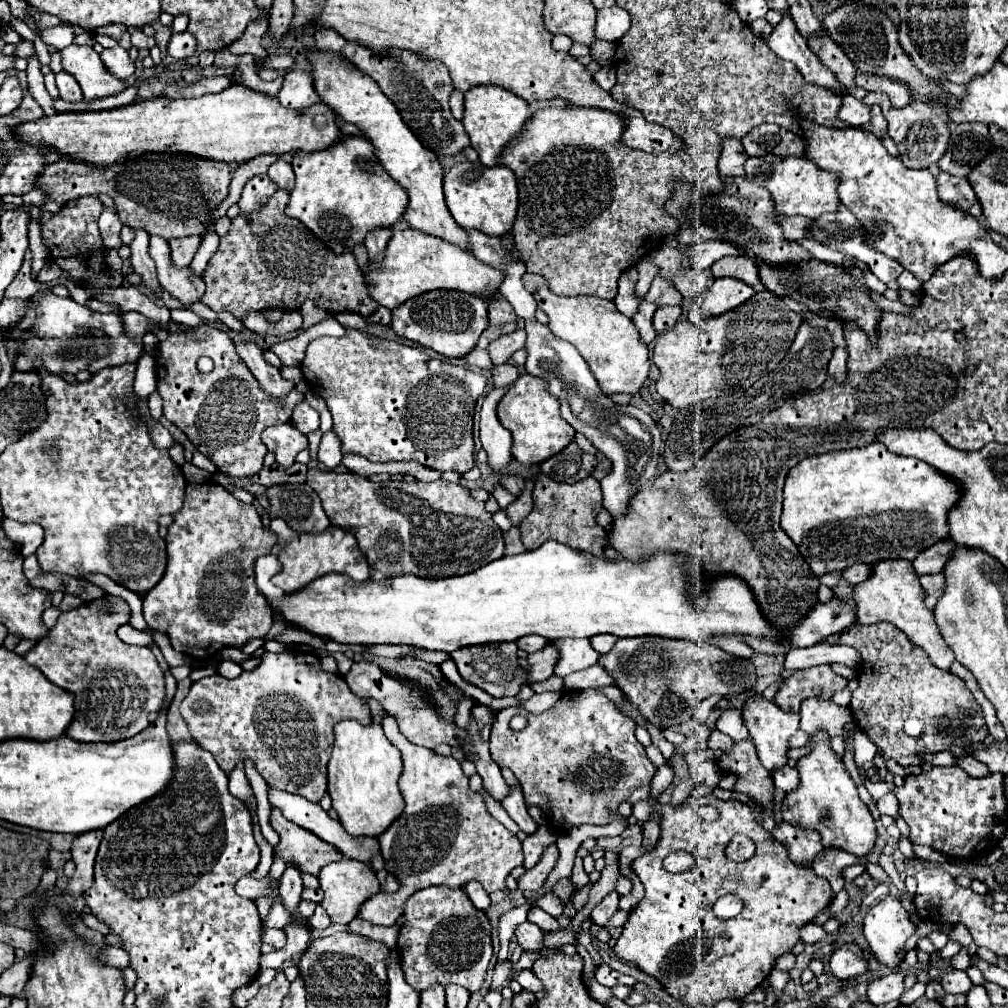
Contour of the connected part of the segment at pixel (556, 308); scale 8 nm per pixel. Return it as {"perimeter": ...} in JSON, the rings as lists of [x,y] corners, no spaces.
{"perimeter":[[[525,273],[523,285],[535,295],[539,309],[549,317],[549,329],[555,337],[569,341],[587,361],[601,391],[611,393],[637,393],[649,375],[649,351],[639,341],[639,331],[629,317],[619,313],[613,301],[599,297],[559,297],[551,293],[543,275]]]}

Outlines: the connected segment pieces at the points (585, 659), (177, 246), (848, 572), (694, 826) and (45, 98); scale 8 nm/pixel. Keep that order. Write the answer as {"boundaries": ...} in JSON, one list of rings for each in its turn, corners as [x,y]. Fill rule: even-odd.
{"boundaries":[[[[589,639],[579,641],[553,641],[559,647],[559,663],[555,667],[555,675],[567,677],[575,671],[587,669],[597,663],[599,653],[591,647]]],[[[197,235],[169,240],[173,264],[181,269],[187,267],[199,249],[199,243],[201,243],[201,237]]],[[[851,565],[851,567],[843,569],[843,579],[847,579],[853,585],[857,581],[865,581],[867,575],[871,575],[871,567],[869,565]]],[[[689,797],[677,807],[669,803],[667,805],[659,803],[657,799],[645,799],[633,805],[632,814],[639,821],[651,819],[652,813],[657,813],[661,817],[659,841],[653,851],[639,857],[631,865],[637,877],[641,879],[641,883],[645,885],[645,899],[629,913],[629,919],[623,925],[617,943],[613,945],[613,953],[619,959],[633,963],[643,973],[657,979],[663,985],[663,989],[683,1005],[713,1007],[723,999],[739,1001],[769,977],[777,957],[793,949],[793,945],[799,939],[799,927],[811,923],[815,915],[831,901],[831,885],[827,879],[817,877],[813,869],[803,869],[793,865],[787,857],[787,849],[779,841],[771,839],[771,835],[763,829],[763,825],[753,819],[751,809],[737,799],[721,801],[715,797],[701,797],[699,801],[695,797]],[[701,803],[715,805],[721,811],[721,819],[717,823],[701,821],[697,817],[697,807]],[[735,833],[743,833],[751,837],[757,847],[755,855],[743,863],[735,863],[725,857],[725,847]],[[675,851],[691,853],[695,859],[693,869],[685,873],[667,873],[661,863],[669,853]],[[727,893],[739,895],[745,905],[737,917],[729,921],[721,921],[713,915],[713,903]]],[[[37,55],[29,57],[29,67],[27,67],[27,85],[29,85],[31,97],[33,97],[33,99],[43,107],[45,115],[55,115],[53,99],[51,99],[51,95],[49,95],[47,89],[45,89],[43,73],[41,73],[41,65],[39,65],[39,61],[37,61]]]]}

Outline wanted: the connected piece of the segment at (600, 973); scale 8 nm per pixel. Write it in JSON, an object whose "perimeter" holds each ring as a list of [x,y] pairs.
{"perimeter":[[[601,963],[597,969],[595,969],[595,979],[605,985],[605,987],[615,987],[615,985],[627,985],[627,987],[633,987],[637,981],[629,975],[621,975],[619,971],[613,971],[609,965]]]}

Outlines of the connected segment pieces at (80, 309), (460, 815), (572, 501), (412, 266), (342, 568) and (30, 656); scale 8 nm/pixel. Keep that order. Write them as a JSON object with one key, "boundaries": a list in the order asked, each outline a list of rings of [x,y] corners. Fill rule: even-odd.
{"boundaries":[[[[41,295],[31,297],[27,303],[25,317],[9,329],[9,341],[17,349],[15,367],[19,371],[31,371],[35,359],[41,359],[49,373],[97,373],[105,367],[115,367],[123,363],[133,363],[143,351],[139,339],[129,339],[125,335],[125,325],[119,313],[97,313],[85,305],[75,303],[71,297]]],[[[389,715],[383,719],[383,731],[401,751],[405,767],[399,779],[405,809],[379,837],[383,861],[385,865],[393,865],[401,887],[397,893],[377,893],[371,901],[365,901],[363,909],[359,909],[359,917],[375,925],[395,925],[397,917],[403,915],[405,901],[419,889],[431,885],[463,889],[469,881],[477,881],[487,893],[505,889],[505,877],[513,867],[523,865],[521,841],[489,815],[483,797],[469,789],[469,779],[463,775],[457,759],[441,757],[431,749],[411,745]]],[[[539,473],[531,495],[533,495],[533,501],[537,503],[521,523],[521,541],[527,551],[541,547],[547,539],[555,539],[569,547],[603,557],[603,551],[607,547],[607,533],[595,521],[595,515],[603,509],[601,487],[595,477],[587,477],[579,483],[569,485],[569,483],[557,483],[545,473]]],[[[415,229],[395,231],[393,237],[389,239],[383,261],[381,263],[369,261],[365,269],[365,285],[369,295],[375,297],[375,301],[387,309],[395,309],[403,301],[433,289],[457,289],[485,299],[499,289],[501,281],[503,281],[501,271],[483,265],[471,253],[461,251],[447,241],[441,241],[433,235]]],[[[273,519],[271,521],[271,531],[275,535],[281,535],[281,551],[279,551],[279,561],[283,569],[273,575],[273,583],[281,587],[285,593],[293,593],[301,587],[305,587],[309,581],[323,577],[327,573],[343,573],[349,575],[355,581],[367,581],[369,579],[369,565],[357,547],[355,531],[347,531],[341,527],[327,527],[323,533],[299,533],[293,531],[283,519]]],[[[105,595],[105,601],[111,603],[109,611],[103,607],[103,599],[95,599],[61,613],[47,638],[25,655],[25,659],[51,683],[73,695],[75,715],[65,735],[85,743],[135,737],[149,727],[147,715],[159,711],[165,699],[163,673],[151,649],[125,645],[117,637],[117,627],[129,623],[129,605],[121,597],[111,595]]]]}

